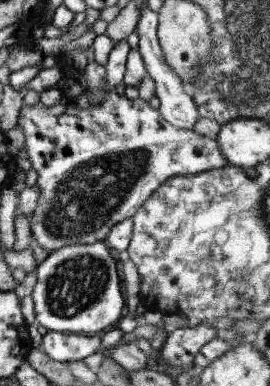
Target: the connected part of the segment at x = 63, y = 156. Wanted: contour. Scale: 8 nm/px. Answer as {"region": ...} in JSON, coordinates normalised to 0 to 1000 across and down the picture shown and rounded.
{"region":[[[348,155],[322,158],[304,192],[326,205],[326,233],[333,236],[333,244],[389,246],[381,262],[367,264],[359,275],[326,272],[319,280],[296,280],[281,275],[256,277],[233,264],[207,272],[200,269],[189,275],[167,275],[156,272],[148,262],[141,262],[119,275],[85,269],[74,277],[70,298],[63,306],[63,324],[81,329],[89,347],[85,378],[96,386],[115,433],[126,435],[126,440],[137,446],[137,464],[130,477],[137,482],[144,510],[137,518],[137,531],[126,536],[119,554],[104,562],[107,593],[119,617],[133,622],[133,632],[185,650],[252,635],[341,632],[356,624],[385,627],[389,611],[396,609],[404,593],[415,591],[422,580],[437,580],[437,575],[467,570],[467,565],[489,565],[485,560],[504,549],[504,541],[515,539],[522,523],[556,510],[559,503],[574,497],[578,487],[585,487],[600,472],[615,469],[619,461],[678,451],[726,451],[741,446],[752,448],[756,443],[804,438],[841,425],[833,409],[815,394],[807,370],[796,363],[748,352],[711,334],[681,337],[652,332],[626,316],[615,316],[578,282],[559,280],[548,272],[544,259],[519,256],[515,251],[504,251],[496,259],[474,259],[459,249],[441,249],[422,231],[393,225],[393,210],[385,210],[385,202],[393,202],[385,174],[363,168]]]}

